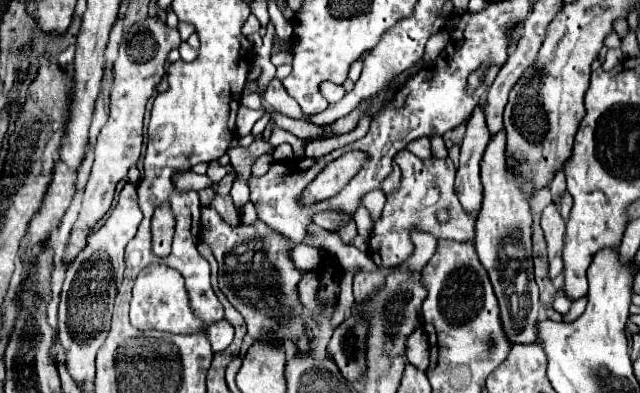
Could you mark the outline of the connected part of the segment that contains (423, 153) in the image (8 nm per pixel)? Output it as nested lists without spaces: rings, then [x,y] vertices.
[[[421,137],[421,139],[415,139],[407,145],[407,149],[417,155],[417,157],[431,157],[431,145],[429,145],[429,139],[427,137]]]

